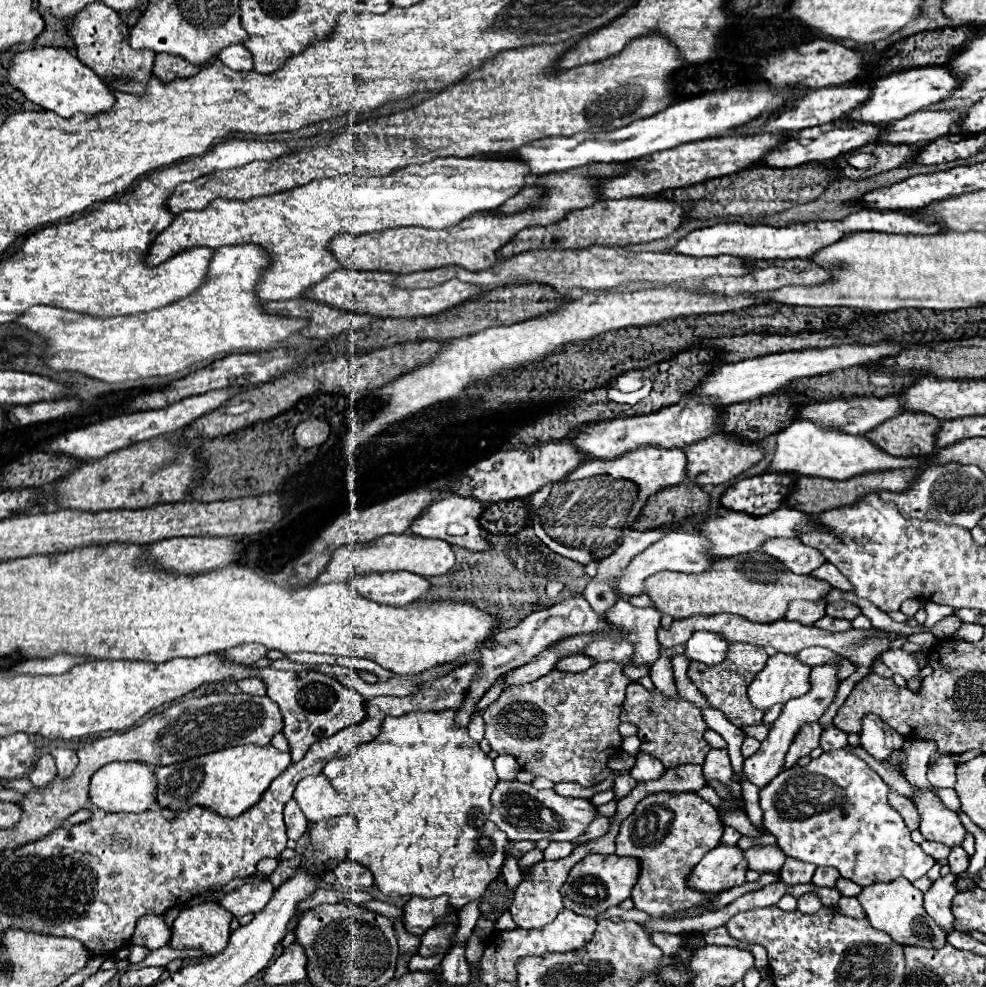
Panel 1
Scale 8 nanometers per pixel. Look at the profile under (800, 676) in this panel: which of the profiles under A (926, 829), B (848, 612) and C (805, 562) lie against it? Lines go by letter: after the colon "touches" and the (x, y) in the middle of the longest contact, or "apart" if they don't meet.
A: apart
B: apart
C: apart

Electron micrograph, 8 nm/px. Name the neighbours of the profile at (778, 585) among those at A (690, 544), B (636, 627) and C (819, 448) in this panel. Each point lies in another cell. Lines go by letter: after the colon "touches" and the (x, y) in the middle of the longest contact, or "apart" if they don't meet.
A: touches (677, 571)
B: touches (657, 609)
C: apart

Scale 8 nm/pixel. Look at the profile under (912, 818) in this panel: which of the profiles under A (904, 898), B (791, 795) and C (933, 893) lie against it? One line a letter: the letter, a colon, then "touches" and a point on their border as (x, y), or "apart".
A: apart
B: touches (899, 812)
C: apart

